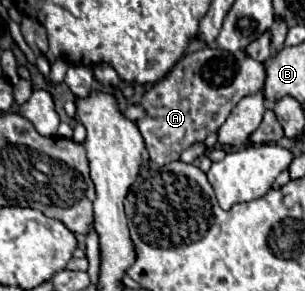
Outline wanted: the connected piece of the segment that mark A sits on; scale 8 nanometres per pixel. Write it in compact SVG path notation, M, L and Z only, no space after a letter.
M204 48L184 54L172 72L144 92L140 106L146 116L136 122L150 156L158 166L174 162L192 144L204 142L208 134L216 132L230 116L232 108L244 96L256 94L264 88L264 64L246 56L244 50L226 52L220 48Z

